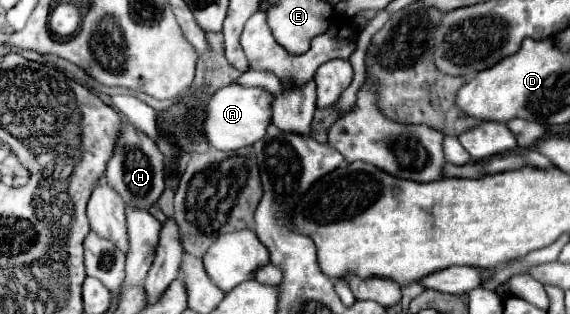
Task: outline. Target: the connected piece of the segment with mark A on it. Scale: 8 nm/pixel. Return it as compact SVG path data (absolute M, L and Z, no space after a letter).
M238 83L226 85L218 89L210 97L210 103L204 109L202 135L210 143L210 147L220 151L236 151L240 147L248 147L254 141L262 139L266 133L266 125L272 119L272 93L258 87L242 87Z

